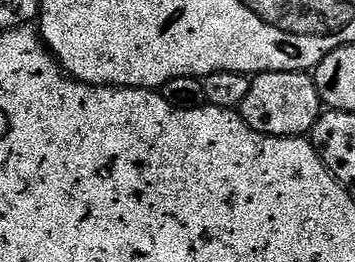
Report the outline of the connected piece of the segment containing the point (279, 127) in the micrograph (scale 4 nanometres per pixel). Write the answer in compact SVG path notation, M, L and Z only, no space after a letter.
M297 70L256 74L251 78L249 96L245 96L238 112L251 130L274 138L298 138L310 135L321 113L317 84L310 73Z

